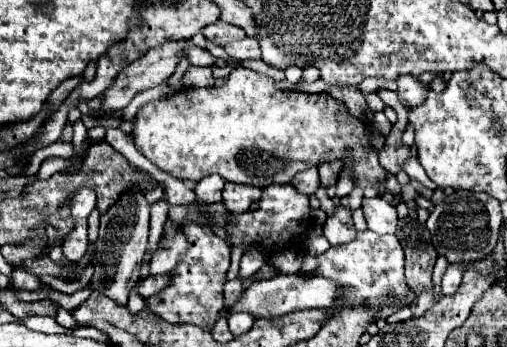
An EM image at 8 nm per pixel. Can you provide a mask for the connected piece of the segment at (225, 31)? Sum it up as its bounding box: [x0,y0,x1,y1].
[202,21,246,47]

